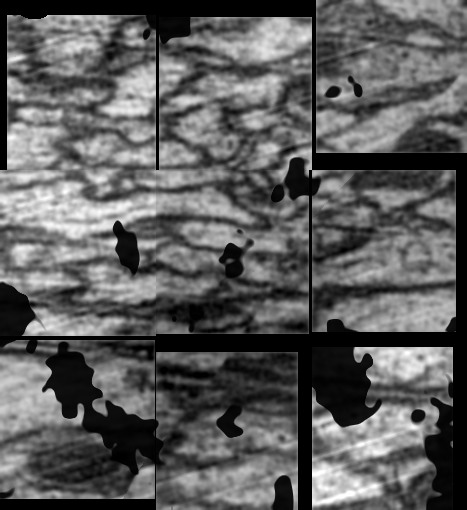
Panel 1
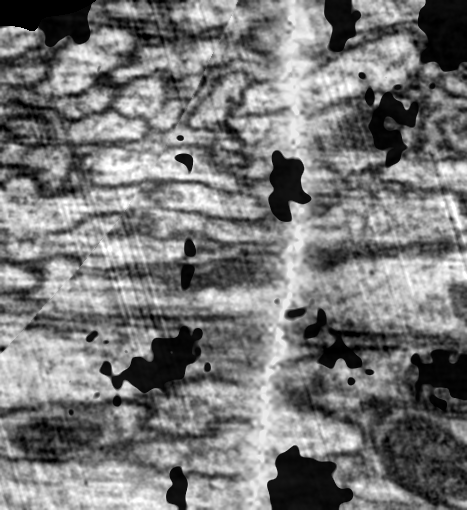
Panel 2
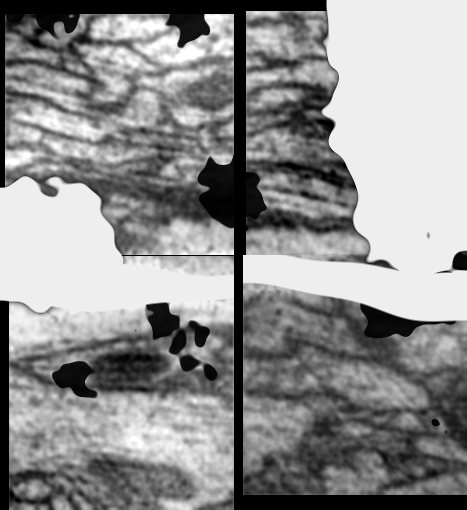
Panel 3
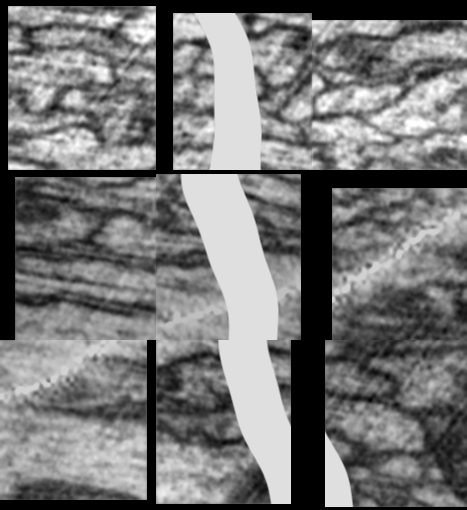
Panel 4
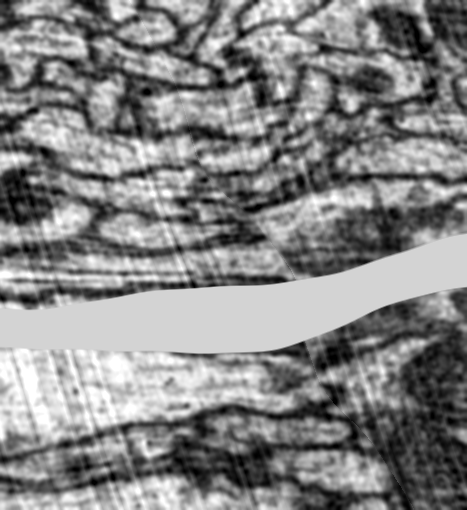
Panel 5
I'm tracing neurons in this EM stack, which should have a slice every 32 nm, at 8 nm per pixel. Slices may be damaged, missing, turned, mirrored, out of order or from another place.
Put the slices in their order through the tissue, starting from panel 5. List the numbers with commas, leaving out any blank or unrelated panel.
5, 4, 3, 2, 1

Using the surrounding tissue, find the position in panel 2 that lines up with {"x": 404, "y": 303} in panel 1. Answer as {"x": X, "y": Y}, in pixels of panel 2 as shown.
{"x": 367, "y": 268}

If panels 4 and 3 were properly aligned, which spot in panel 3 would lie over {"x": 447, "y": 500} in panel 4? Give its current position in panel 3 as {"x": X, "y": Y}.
{"x": 457, "y": 452}

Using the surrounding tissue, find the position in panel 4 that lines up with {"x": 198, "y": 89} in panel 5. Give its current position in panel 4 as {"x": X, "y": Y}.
{"x": 286, "y": 142}

